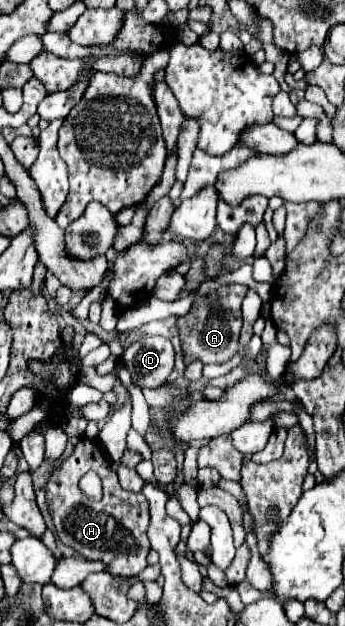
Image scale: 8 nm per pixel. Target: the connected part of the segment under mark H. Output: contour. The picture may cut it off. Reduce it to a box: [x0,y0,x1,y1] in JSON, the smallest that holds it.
[46,438,150,578]

